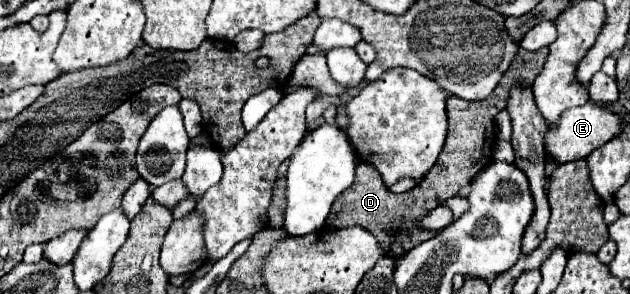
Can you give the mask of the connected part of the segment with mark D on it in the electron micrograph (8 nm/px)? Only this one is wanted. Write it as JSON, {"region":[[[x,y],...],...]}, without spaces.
{"region":[[[520,48],[514,62],[504,72],[500,84],[494,88],[494,92],[486,100],[468,102],[468,100],[462,100],[462,98],[456,98],[456,96],[448,98],[448,102],[446,102],[446,110],[448,110],[446,144],[444,144],[444,148],[442,148],[442,152],[436,160],[436,166],[432,166],[432,170],[410,192],[404,192],[404,194],[390,192],[380,182],[378,172],[372,166],[368,166],[368,162],[358,164],[354,184],[344,194],[340,194],[338,200],[334,202],[336,218],[328,220],[328,224],[334,226],[334,228],[344,228],[344,226],[354,226],[354,224],[366,228],[368,232],[372,232],[376,236],[376,240],[380,240],[380,246],[392,258],[404,256],[404,252],[408,252],[416,244],[432,238],[436,232],[420,230],[416,226],[416,220],[420,216],[428,214],[432,208],[436,208],[442,200],[456,196],[464,186],[470,184],[470,180],[484,166],[488,166],[494,160],[494,156],[492,156],[494,146],[496,146],[494,116],[498,114],[498,110],[506,108],[512,84],[518,82],[520,86],[532,86],[534,78],[538,76],[538,72],[544,66],[546,54],[548,54],[548,48],[540,48],[540,50],[534,50],[534,52],[528,52],[528,50]]]}

